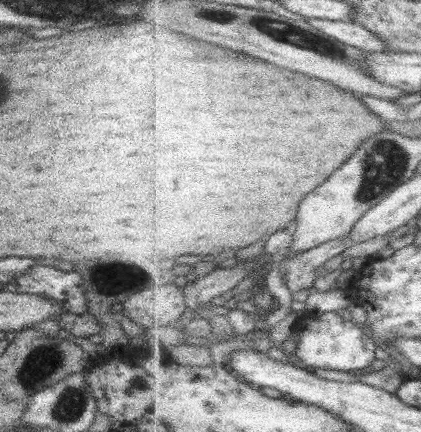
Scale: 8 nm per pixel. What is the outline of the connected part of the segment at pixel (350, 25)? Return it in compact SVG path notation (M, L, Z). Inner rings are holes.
M314 17L308 18L308 23L322 33L328 34L344 44L359 47L368 53L388 52L389 43L358 22L316 19Z

